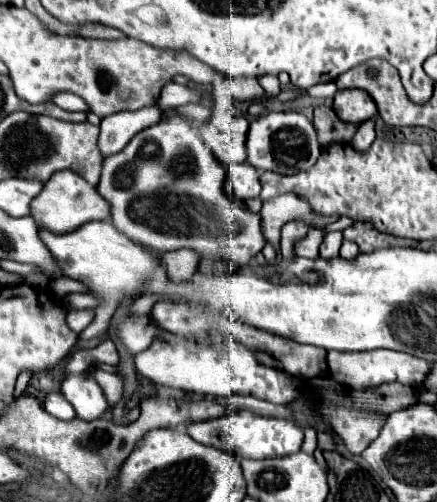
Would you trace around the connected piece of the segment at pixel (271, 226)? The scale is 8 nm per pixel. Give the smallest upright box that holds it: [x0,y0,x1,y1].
[260,194,314,248]

